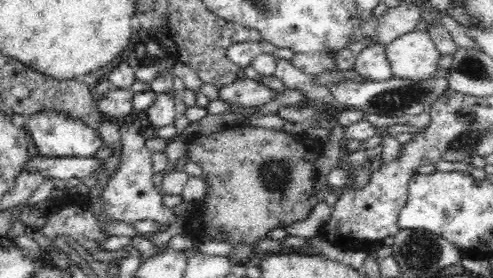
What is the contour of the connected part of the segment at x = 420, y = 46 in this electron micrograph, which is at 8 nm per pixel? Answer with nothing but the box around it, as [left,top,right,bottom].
[385,31,441,81]

